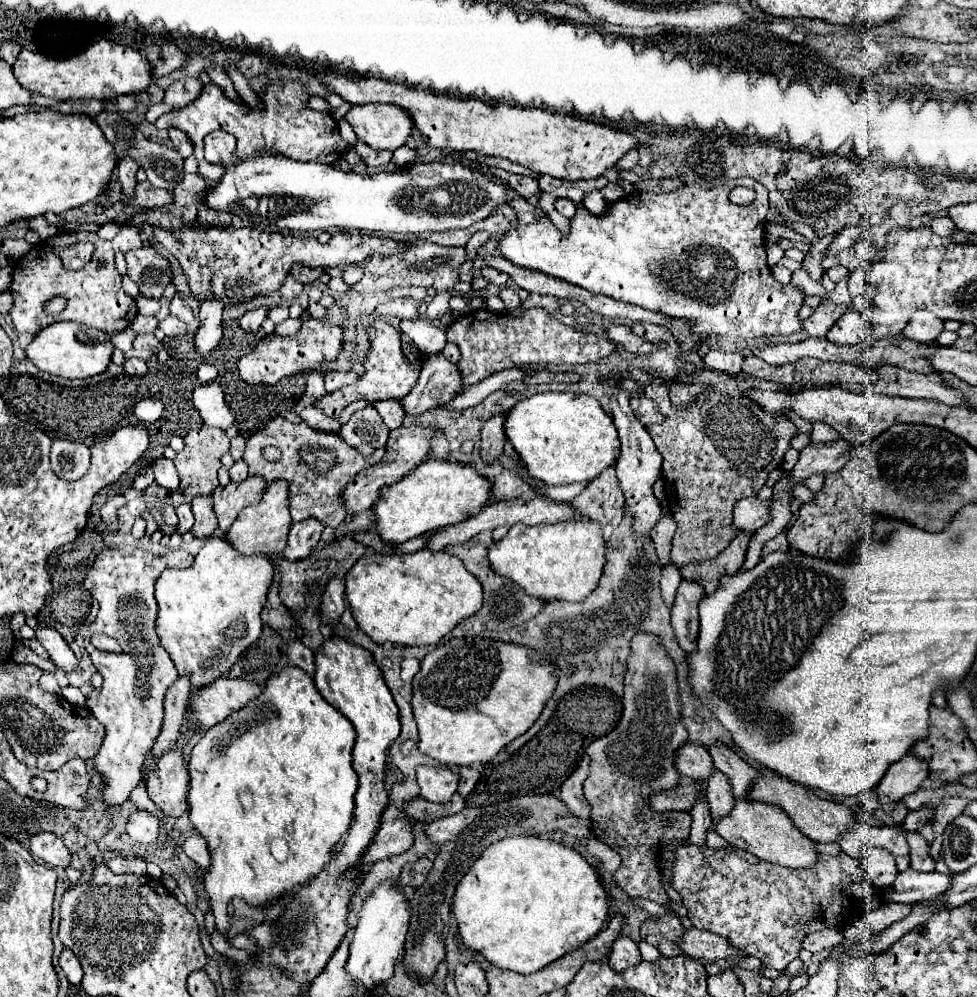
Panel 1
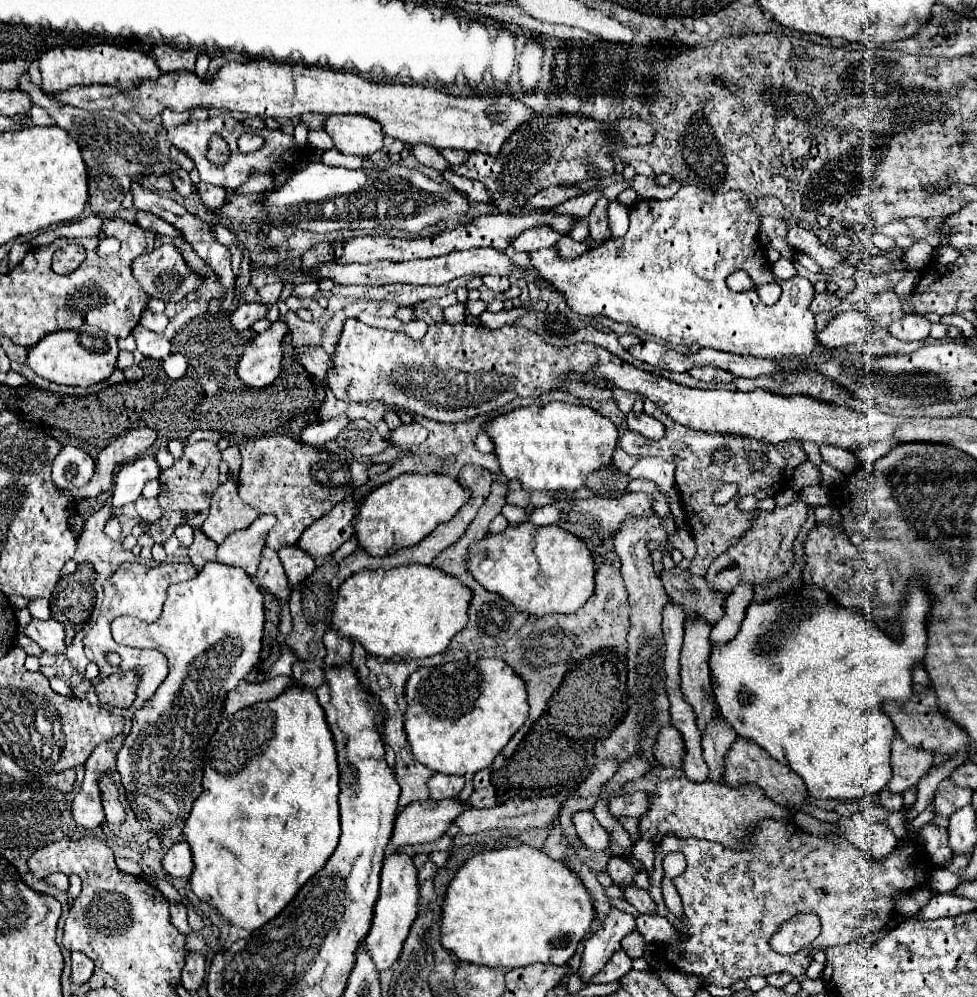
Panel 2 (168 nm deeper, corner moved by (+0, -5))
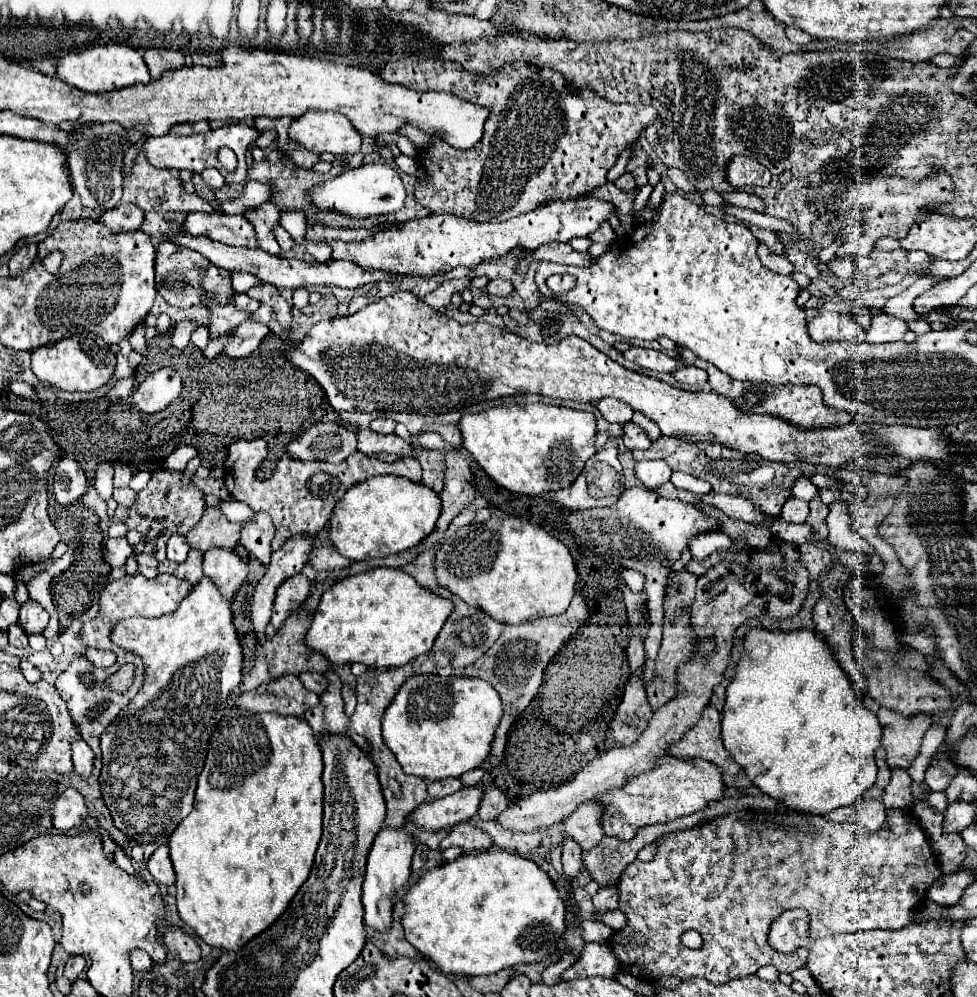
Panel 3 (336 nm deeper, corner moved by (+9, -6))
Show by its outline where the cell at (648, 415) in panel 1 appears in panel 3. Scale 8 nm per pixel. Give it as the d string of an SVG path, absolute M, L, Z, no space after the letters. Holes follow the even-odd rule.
M634 422L622 424L622 430L624 430L622 442L624 442L624 446L626 446L628 450L646 450L646 448L652 446L652 442L650 442L650 438L646 436L646 432L644 432L640 426L636 426Z

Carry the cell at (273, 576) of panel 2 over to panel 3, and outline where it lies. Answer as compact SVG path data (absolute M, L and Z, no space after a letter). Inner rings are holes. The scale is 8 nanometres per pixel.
M254 512L252 518L248 518L242 526L242 538L240 542L248 548L250 554L254 554L264 566L270 562L270 540L274 538L274 526L270 514Z

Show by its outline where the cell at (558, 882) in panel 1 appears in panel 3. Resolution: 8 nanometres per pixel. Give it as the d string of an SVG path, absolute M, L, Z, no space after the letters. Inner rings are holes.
M496 850L480 854L462 854L454 862L440 864L428 870L416 884L402 896L404 904L404 936L428 960L432 960L442 974L482 976L496 974L504 968L518 964L540 962L552 956L566 930L566 904L546 872L532 860Z

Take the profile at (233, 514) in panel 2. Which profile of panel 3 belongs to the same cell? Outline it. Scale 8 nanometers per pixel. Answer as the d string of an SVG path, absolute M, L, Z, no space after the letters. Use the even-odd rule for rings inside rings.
M206 496L206 502L210 506L202 514L202 520L196 524L196 528L186 534L186 544L200 552L210 550L212 546L234 550L240 540L242 524L234 524L220 514L218 510L220 500L216 496Z

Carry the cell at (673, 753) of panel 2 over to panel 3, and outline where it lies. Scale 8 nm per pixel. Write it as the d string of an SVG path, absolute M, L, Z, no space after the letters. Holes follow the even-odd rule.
M640 668L636 674L632 674L630 682L626 684L624 698L614 712L614 718L610 720L608 734L620 746L630 746L646 730L650 718L652 718L652 708L646 698L646 690L642 682L642 668Z

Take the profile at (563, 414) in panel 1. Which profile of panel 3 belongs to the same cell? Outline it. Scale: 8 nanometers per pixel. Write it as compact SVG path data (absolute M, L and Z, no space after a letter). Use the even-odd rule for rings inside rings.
M502 404L462 416L458 428L462 446L472 454L486 476L498 486L524 496L542 496L550 490L572 486L584 470L586 460L596 454L594 414L554 404Z

